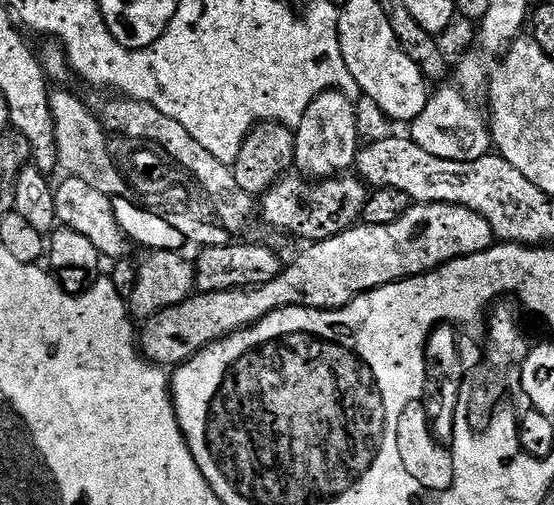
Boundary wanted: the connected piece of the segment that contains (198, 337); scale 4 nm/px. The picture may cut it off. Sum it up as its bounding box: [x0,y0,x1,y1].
[139,203,495,366]

